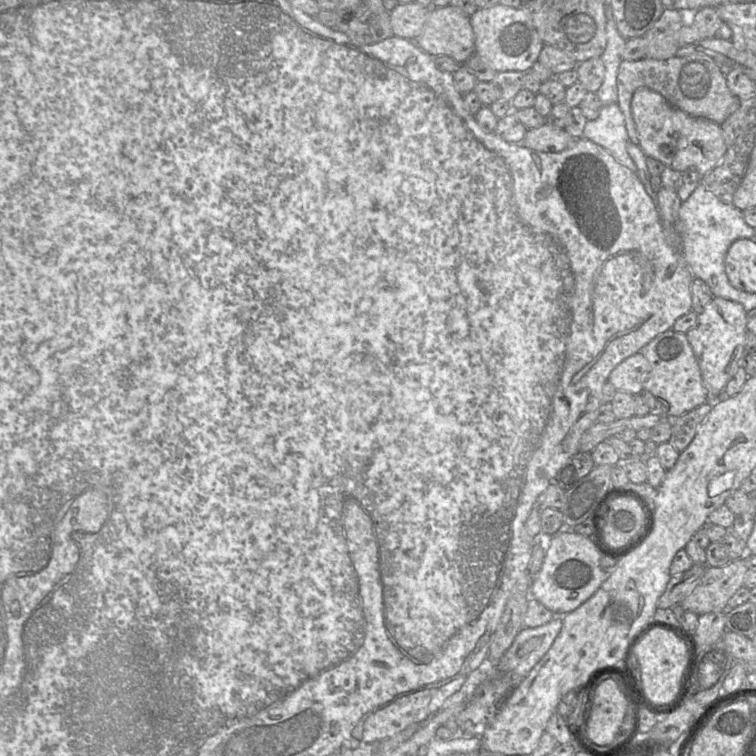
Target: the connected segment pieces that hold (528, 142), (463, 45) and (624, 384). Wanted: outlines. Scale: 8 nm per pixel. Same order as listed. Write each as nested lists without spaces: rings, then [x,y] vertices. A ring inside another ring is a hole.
[[[548,123],[527,130],[522,143],[525,147],[537,152],[561,152],[574,140],[563,128],[556,128]]]
[[[452,5],[431,8],[421,33],[414,41],[433,57],[449,56],[459,64],[475,54],[475,35],[470,17]]]
[[[637,352],[621,361],[610,373],[608,381],[616,391],[632,395],[642,393],[644,382],[650,371],[650,363],[642,352]]]

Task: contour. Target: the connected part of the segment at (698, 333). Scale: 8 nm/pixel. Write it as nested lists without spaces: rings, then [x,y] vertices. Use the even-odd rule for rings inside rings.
[[[713,297],[703,312],[698,315],[697,324],[686,333],[698,360],[703,384],[708,391],[709,402],[715,402],[724,397],[724,388],[744,361],[748,333],[746,315],[747,311],[740,303]]]

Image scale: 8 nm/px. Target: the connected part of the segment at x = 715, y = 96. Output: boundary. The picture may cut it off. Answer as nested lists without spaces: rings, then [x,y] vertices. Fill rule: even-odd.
[[[703,52],[673,56],[666,60],[644,57],[639,60],[622,60],[617,75],[617,93],[620,110],[624,115],[625,126],[630,142],[639,145],[637,127],[632,116],[631,101],[636,89],[649,88],[662,95],[673,107],[684,113],[703,118],[721,125],[739,107],[726,83],[725,75],[720,71],[715,60]]]

